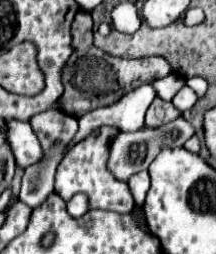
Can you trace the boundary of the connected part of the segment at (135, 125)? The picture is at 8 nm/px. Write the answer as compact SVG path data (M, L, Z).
M143 85L139 89L133 89L129 95L125 95L121 101L109 105L109 107L101 107L97 111L89 111L87 115L83 115L81 123L79 123L79 131L77 137L73 137L73 141L69 143L67 149L71 149L79 139L87 137L91 131L103 127L103 125L115 125L121 131L139 131L145 123L145 113L151 105L151 101L157 97L153 85Z

